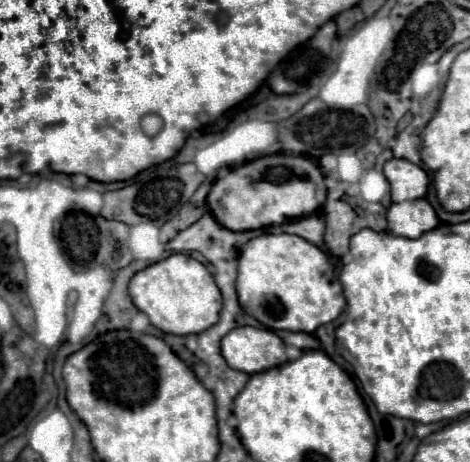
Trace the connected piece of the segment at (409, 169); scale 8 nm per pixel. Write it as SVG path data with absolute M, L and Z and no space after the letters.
M392 158L384 164L384 176L392 186L392 202L424 198L428 190L428 174L402 158Z

